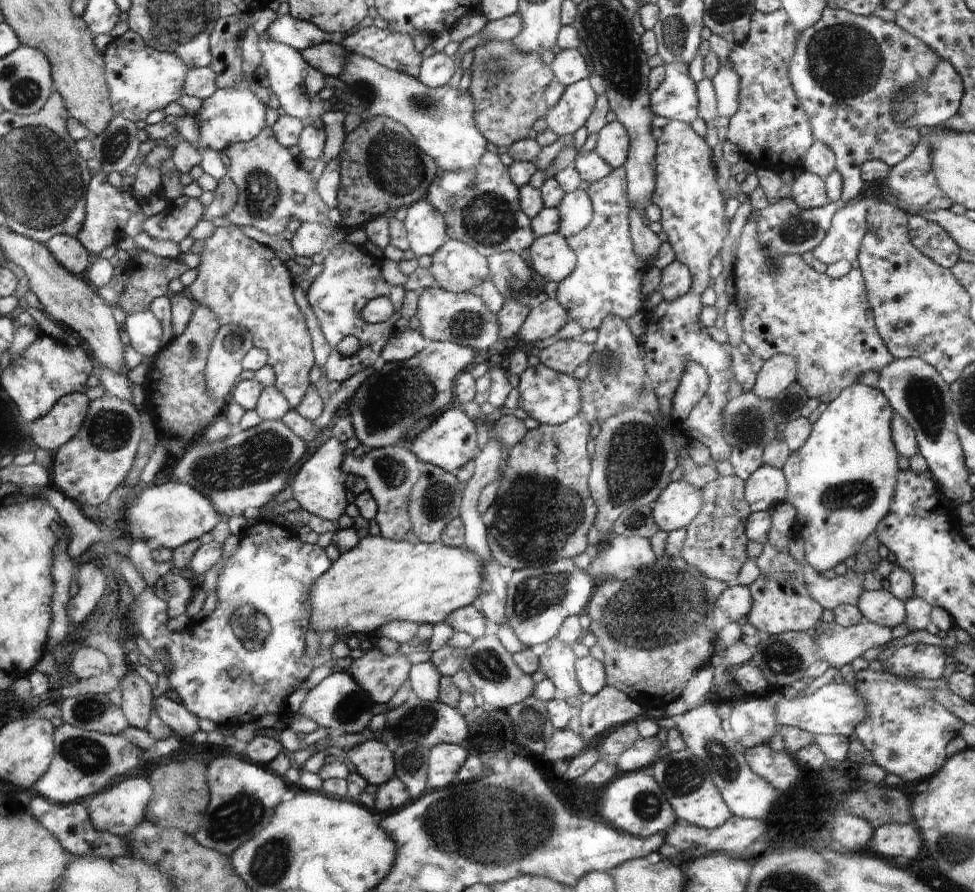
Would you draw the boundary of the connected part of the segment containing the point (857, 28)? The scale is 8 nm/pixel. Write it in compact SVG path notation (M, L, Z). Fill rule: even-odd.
M827 6L820 20L797 34L794 56L790 62L792 88L810 120L815 141L829 146L835 153L836 171L843 180L842 208L848 206L862 192L860 166L872 159L896 166L910 156L919 144L917 126L904 126L895 117L900 94L918 92L924 80L931 76L940 56L916 35L910 34L894 21L885 21L875 15L862 16L848 10Z

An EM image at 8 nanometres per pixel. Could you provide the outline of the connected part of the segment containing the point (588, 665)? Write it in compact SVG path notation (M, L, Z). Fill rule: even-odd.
M592 655L576 659L575 675L585 697L596 696L607 685L606 667Z

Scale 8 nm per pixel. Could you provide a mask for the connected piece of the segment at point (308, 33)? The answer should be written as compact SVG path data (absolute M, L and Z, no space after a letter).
M288 13L278 17L267 28L268 36L272 36L291 46L294 50L304 50L320 43L339 43L343 39L340 33L327 33L311 22L296 20Z

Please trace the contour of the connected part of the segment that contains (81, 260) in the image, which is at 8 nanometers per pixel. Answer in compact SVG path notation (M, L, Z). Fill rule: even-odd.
M69 234L56 235L47 245L72 274L86 276L94 261L94 254L78 237Z

